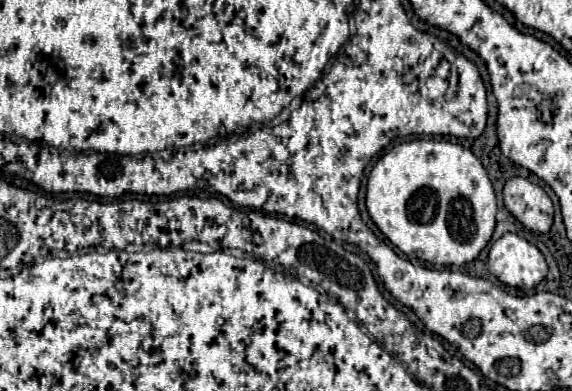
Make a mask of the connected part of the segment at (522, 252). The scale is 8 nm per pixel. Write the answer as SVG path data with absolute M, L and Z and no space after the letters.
M504 233L492 243L486 265L498 281L522 291L538 285L548 273L548 265L540 249L516 233Z

